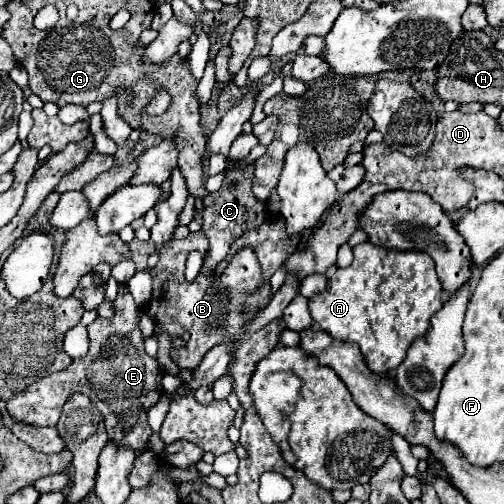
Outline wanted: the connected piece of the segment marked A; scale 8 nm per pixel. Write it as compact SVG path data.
M362 243L362 245L356 245L356 247L354 247L354 261L352 261L352 265L346 267L346 269L338 269L338 279L332 277L332 279L328 281L326 291L320 293L320 295L316 295L314 299L310 299L308 309L310 309L312 319L318 323L318 327L320 327L322 331L326 331L328 335L332 335L334 339L340 339L340 341L354 341L354 343L358 343L358 345L360 345L360 351L362 351L362 355L364 355L364 359L366 359L366 363L368 363L368 369L370 369L372 373L386 373L388 369L396 369L396 367L406 359L406 351L408 351L408 347L412 345L412 341L428 331L428 327L430 327L430 317L432 317L436 311L442 309L442 285L440 285L440 281L438 281L438 277L436 277L434 261L432 261L432 257L430 257L428 253L422 253L422 251L394 251L394 249L376 247L376 245L372 245L372 243Z

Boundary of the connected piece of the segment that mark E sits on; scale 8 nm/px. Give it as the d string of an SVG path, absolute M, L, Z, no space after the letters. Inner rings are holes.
M120 283L116 297L116 317L98 317L92 325L88 325L88 355L74 359L72 365L64 371L38 379L24 391L16 391L6 405L10 417L24 425L54 427L68 397L82 393L90 397L94 407L104 415L110 441L116 441L118 445L132 445L132 449L142 449L152 435L152 429L148 425L148 411L158 403L162 395L164 371L158 361L144 351L144 337L138 327L138 315L140 309L134 303L126 283Z

